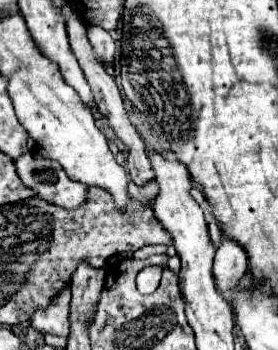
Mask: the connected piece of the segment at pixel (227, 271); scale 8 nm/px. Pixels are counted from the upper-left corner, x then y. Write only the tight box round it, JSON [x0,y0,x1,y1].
[212,239,248,293]

